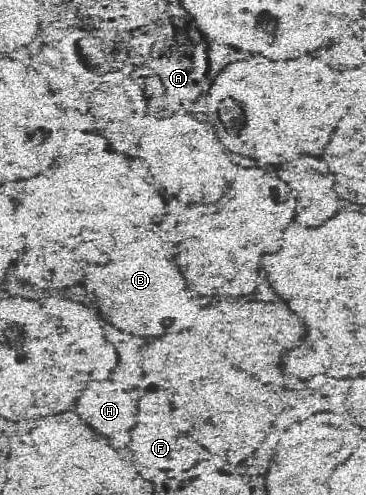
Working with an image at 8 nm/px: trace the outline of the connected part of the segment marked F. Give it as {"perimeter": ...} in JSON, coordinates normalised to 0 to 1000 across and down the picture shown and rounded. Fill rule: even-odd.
{"perimeter":[[[415,784],[393,804],[377,808],[372,857],[355,869],[355,909],[363,923],[372,925],[372,933],[404,949],[508,958],[541,933],[546,901],[519,881],[481,877],[464,865],[454,824],[459,824],[459,812],[443,808],[443,788],[432,788],[432,784]]]}

